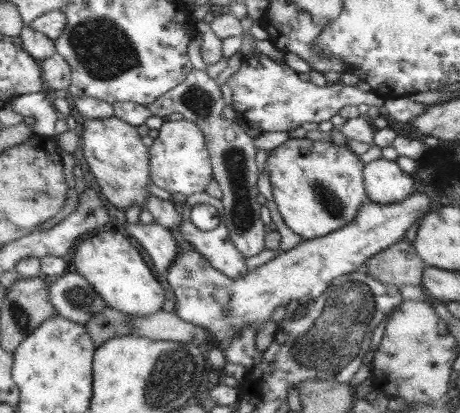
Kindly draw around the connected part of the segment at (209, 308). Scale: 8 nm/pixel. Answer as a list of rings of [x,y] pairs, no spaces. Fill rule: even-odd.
[[[416,189],[397,204],[369,202],[357,210],[347,226],[319,238],[303,239],[295,247],[281,251],[269,262],[237,279],[215,270],[197,248],[184,242],[177,232],[179,256],[167,270],[166,278],[167,284],[175,290],[175,314],[185,322],[209,329],[219,346],[231,342],[243,328],[253,328],[258,333],[271,320],[275,308],[286,307],[291,302],[305,304],[307,300],[321,296],[332,280],[362,269],[371,256],[404,240],[409,227],[417,220],[419,222],[431,206],[431,198],[422,189]]]

